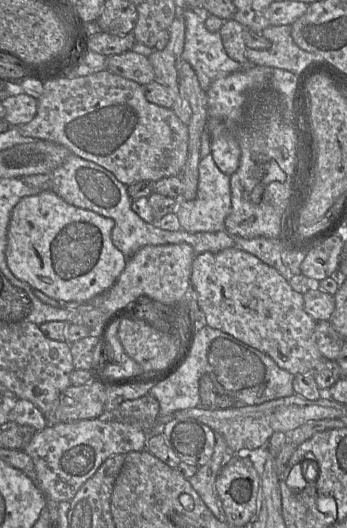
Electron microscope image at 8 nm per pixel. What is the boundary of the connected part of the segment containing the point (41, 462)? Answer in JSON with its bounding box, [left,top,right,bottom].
[23,417,148,502]

